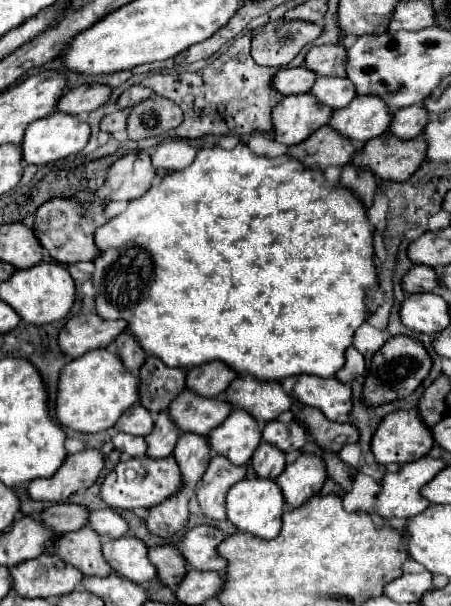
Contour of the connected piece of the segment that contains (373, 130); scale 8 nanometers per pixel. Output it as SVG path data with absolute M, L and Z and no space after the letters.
M361 95L351 101L351 105L337 109L329 125L333 125L341 135L361 145L373 137L383 135L391 125L393 113L389 105L377 95Z

